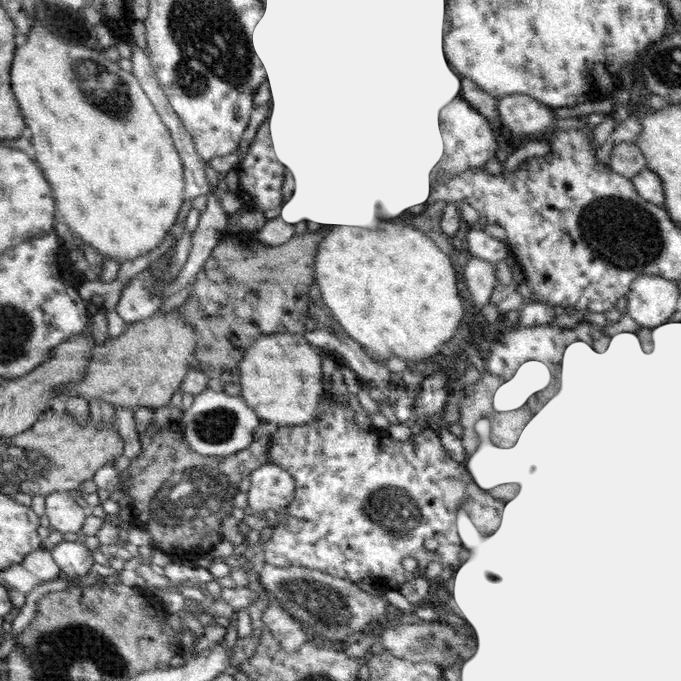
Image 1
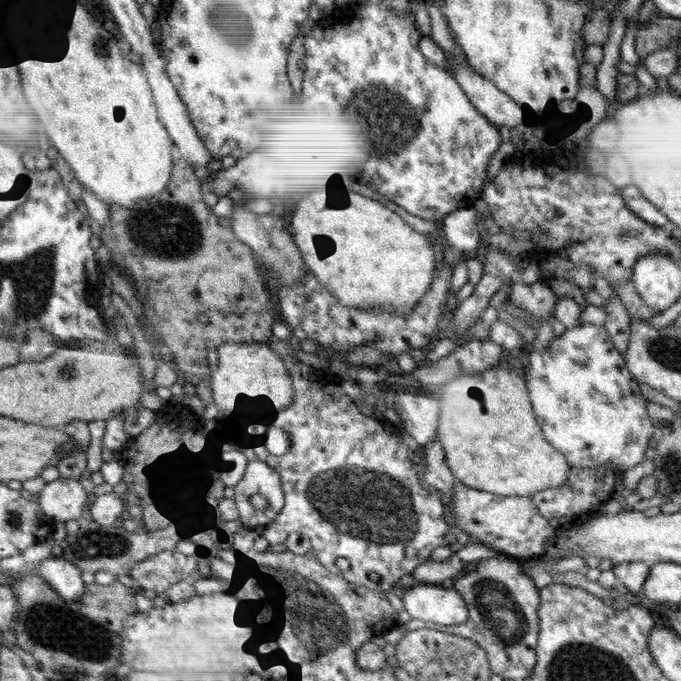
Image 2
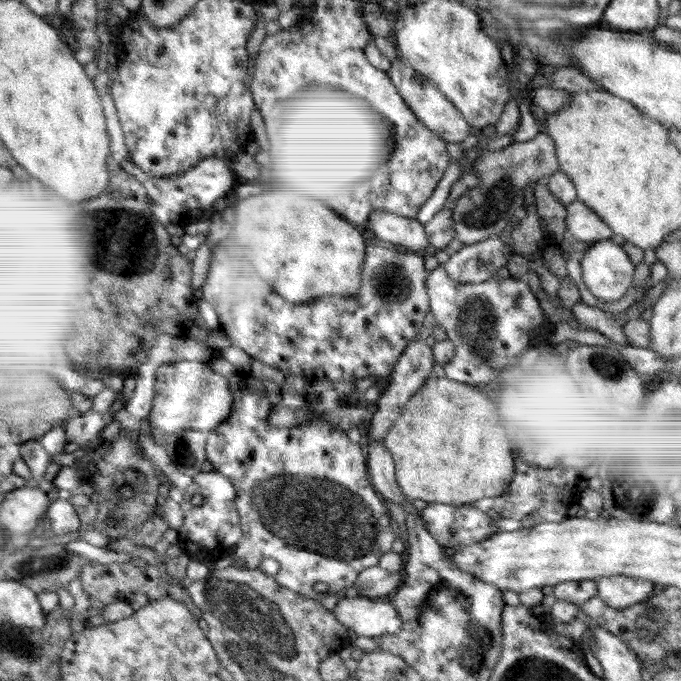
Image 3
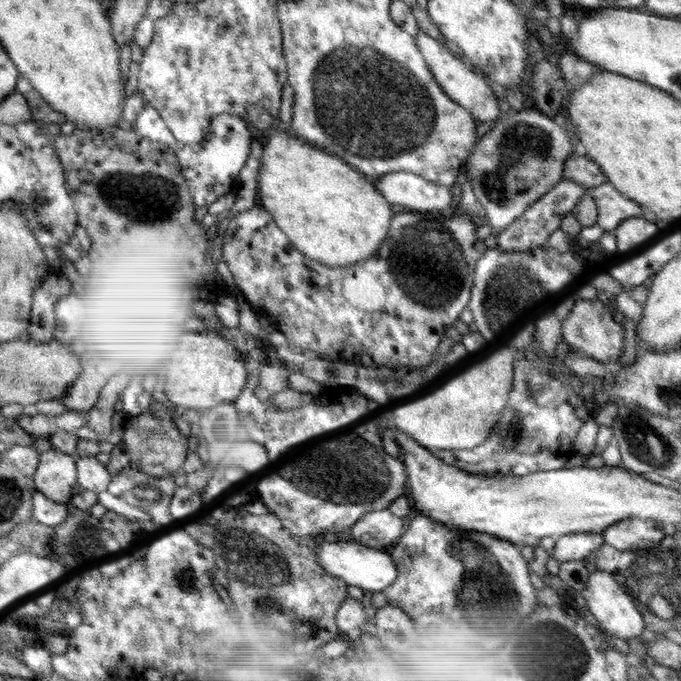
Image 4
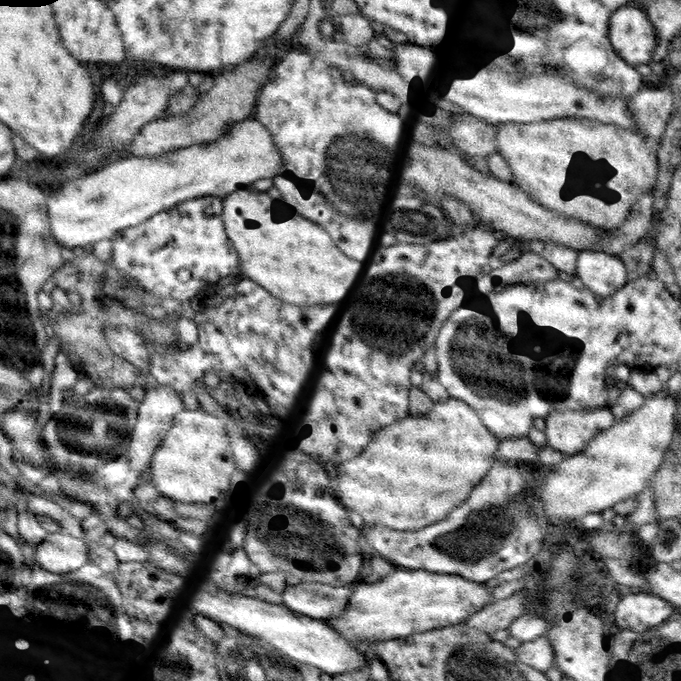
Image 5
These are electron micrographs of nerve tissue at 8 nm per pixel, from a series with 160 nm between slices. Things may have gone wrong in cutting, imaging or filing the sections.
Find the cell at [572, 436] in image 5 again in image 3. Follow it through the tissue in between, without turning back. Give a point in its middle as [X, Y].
[610, 387]

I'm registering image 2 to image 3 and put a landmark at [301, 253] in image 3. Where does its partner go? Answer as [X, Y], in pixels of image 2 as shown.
[346, 238]

